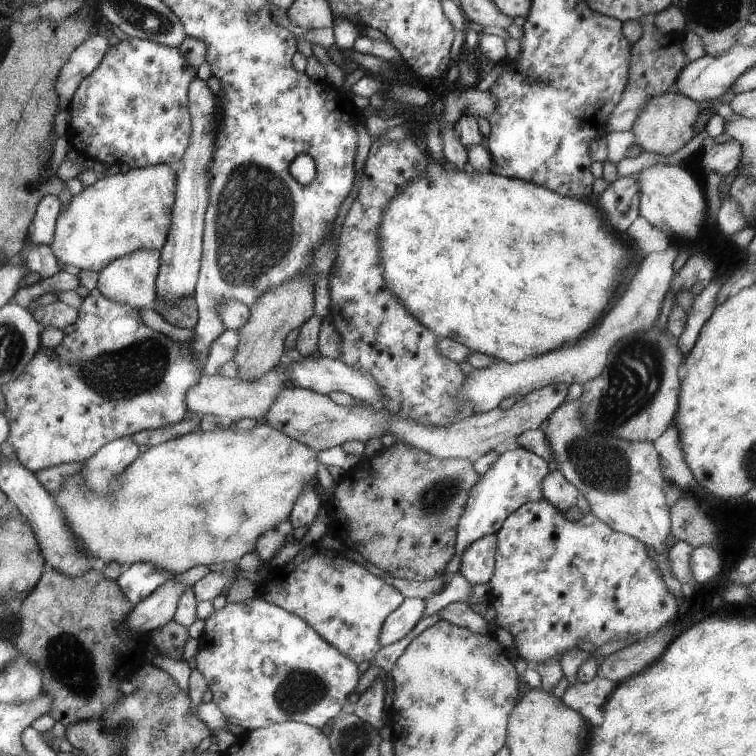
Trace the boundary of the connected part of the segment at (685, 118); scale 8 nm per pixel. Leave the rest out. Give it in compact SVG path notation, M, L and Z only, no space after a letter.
M673 91L650 99L645 109L639 114L638 120L635 120L633 124L632 131L637 138L637 151L655 152L666 156L678 152L696 136L694 124L696 124L698 115L707 106L707 103L700 103Z

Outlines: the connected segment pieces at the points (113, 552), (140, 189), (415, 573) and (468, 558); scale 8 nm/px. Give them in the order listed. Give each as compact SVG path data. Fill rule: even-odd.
M259 421L254 428L250 430L242 430L241 427L236 427L237 430L224 429L220 427L216 431L199 431L182 435L178 438L168 440L164 443L150 446L146 452L142 452L135 460L135 463L128 466L127 471L119 477L118 488L116 490L108 490L106 494L94 492L92 488L88 488L88 484L82 478L82 470L72 474L70 478L64 478L60 484L60 488L56 492L50 492L56 501L57 507L64 511L67 518L67 523L70 524L74 534L78 536L79 549L86 552L87 555L99 560L100 565L106 565L111 562L116 562L123 569L131 567L132 564L146 562L146 564L154 564L156 568L160 568L162 572L168 574L184 574L191 571L196 566L212 567L216 564L224 564L226 562L237 562L240 558L252 552L256 547L260 536L264 532L276 527L276 524L284 522L291 514L296 498L308 488L313 486L316 481L316 472L318 472L318 451L309 448L307 445L300 444L299 441L293 440L290 436L279 432L278 429L272 428L264 421Z
M166 164L106 175L72 196L62 208L50 250L60 265L98 273L140 248L161 250L170 231L177 191L178 178Z
M395 442L390 448L384 448L374 456L360 459L358 464L339 476L333 497L327 503L326 508L331 518L330 533L334 538L340 540L346 550L355 551L363 556L367 562L386 572L386 574L396 579L407 579L410 581L424 581L432 579L434 576L443 575L447 571L447 565L455 558L455 542L458 539L459 520L462 518L464 508L467 507L468 496L471 489L480 481L480 476L476 474L473 463L469 459L446 459L440 460L430 457L428 452L422 452L418 448L412 448L408 444Z
M496 533L482 536L476 540L466 548L463 556L460 556L459 573L470 584L480 585L489 582L495 572L495 555L498 545Z

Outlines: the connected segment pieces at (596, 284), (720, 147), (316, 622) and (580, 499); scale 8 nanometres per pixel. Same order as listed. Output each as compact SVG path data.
M442 166L442 168L436 168L436 170L440 171L440 174L438 174L436 178L432 176L432 171L428 169L422 176L416 176L416 179L413 179L412 183L409 183L407 187L404 188L404 191L400 192L400 195L397 195L395 199L391 201L391 204L388 204L388 209L383 215L383 223L379 225L379 260L380 266L382 266L384 270L384 281L387 282L387 286L392 290L392 293L399 298L400 304L404 304L404 308L406 308L424 328L431 329L439 339L450 338L450 340L460 342L460 344L464 344L470 351L480 352L494 359L507 361L508 363L516 363L520 362L520 360L527 360L528 358L534 358L534 356L540 356L540 354L546 354L546 352L556 351L558 348L563 347L566 342L570 342L570 340L573 340L574 344L574 342L577 342L574 341L574 338L580 338L582 332L586 332L588 328L592 328L592 326L606 314L608 304L610 304L610 300L612 300L612 296L614 296L614 292L616 292L616 288L618 288L618 284L622 284L623 282L622 278L624 278L624 274L620 274L620 272L627 271L630 262L633 262L635 254L630 252L630 250L620 242L620 238L618 238L618 236L614 234L614 231L607 225L606 218L602 220L602 216L598 214L598 210L596 210L592 204L588 204L588 202L584 202L584 200L578 197L566 198L566 196L558 192L552 192L551 189L544 188L543 185L534 184L534 182L522 181L511 177L502 178L502 174L478 172L478 170L473 170L469 167L458 170L458 172L456 172L456 170L444 170L444 166Z
M736 139L727 144L709 143L702 150L698 161L705 175L717 172L723 179L738 166L741 152L741 144Z
M320 541L302 548L300 552L282 567L273 568L257 588L257 597L274 604L287 612L295 613L316 630L332 647L350 656L356 663L370 661L382 648L379 635L387 617L404 602L400 590L387 584L382 578L373 576L362 565L348 559L343 553L319 546Z
M558 470L548 472L547 479L543 481L543 499L555 505L556 509L566 516L572 508L578 508L582 516L591 513L590 504L567 478L564 478Z

